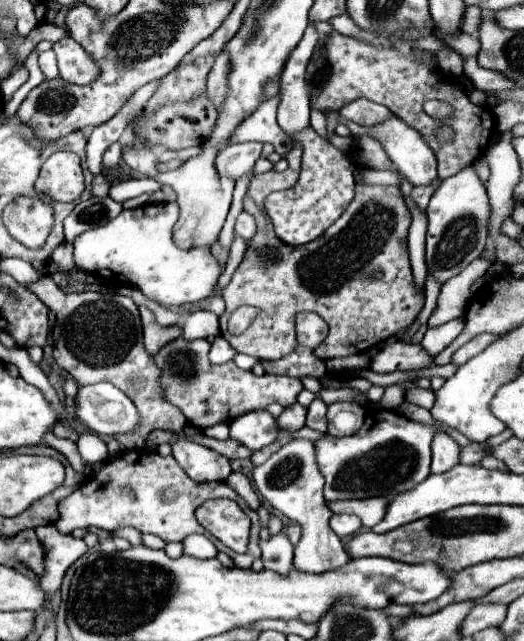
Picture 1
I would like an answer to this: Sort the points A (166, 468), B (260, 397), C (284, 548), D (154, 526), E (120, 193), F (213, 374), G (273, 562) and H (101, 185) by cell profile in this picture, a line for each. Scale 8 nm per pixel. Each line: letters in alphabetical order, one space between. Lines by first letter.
A D
B F
C G
E
H

